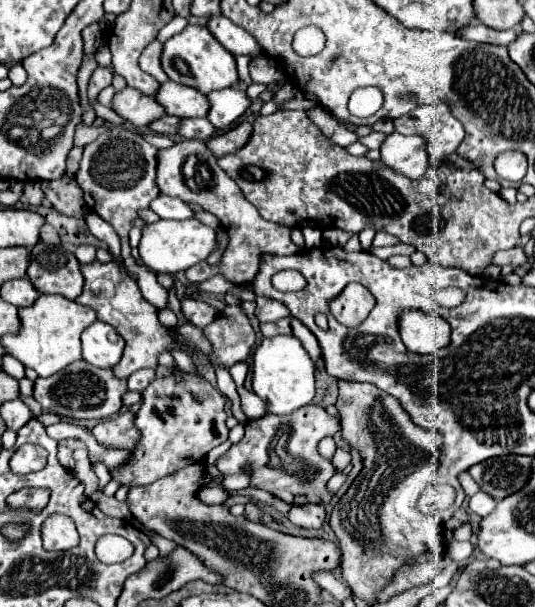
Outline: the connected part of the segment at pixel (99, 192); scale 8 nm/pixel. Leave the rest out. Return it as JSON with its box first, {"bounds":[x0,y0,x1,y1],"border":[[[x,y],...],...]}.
{"bounds":[76,125,168,309],"border":[[[112,125],[110,131],[102,133],[96,141],[86,145],[76,179],[84,189],[86,205],[92,211],[96,211],[104,221],[108,221],[120,235],[124,265],[130,275],[136,275],[136,283],[144,299],[154,307],[164,309],[168,305],[168,291],[162,285],[158,285],[154,271],[136,263],[128,243],[128,233],[132,229],[132,221],[138,219],[138,211],[150,209],[150,203],[160,195],[154,183],[154,175],[156,175],[156,147],[146,143],[138,133],[128,131],[122,125]]]}

